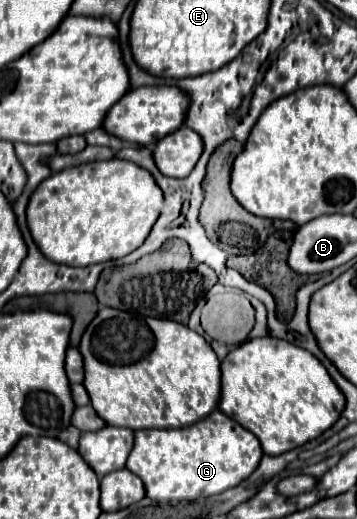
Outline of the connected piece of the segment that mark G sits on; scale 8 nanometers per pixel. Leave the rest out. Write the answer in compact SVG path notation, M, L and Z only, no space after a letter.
M212 411L208 417L202 421L184 427L184 429L144 429L144 431L134 431L134 447L128 455L126 469L130 469L134 475L138 475L144 483L146 495L154 501L194 501L200 495L210 497L218 495L246 477L258 467L262 459L262 447L258 439L246 431L242 425L238 425L234 419L224 415L222 411Z

